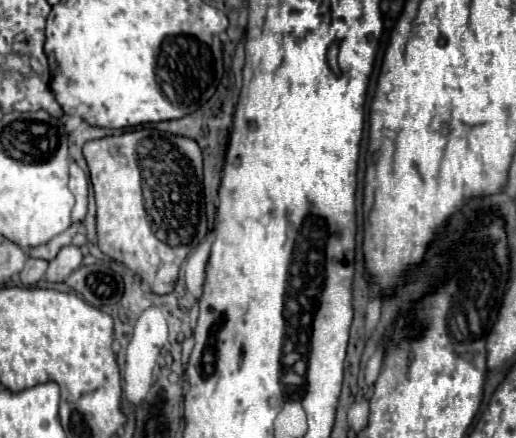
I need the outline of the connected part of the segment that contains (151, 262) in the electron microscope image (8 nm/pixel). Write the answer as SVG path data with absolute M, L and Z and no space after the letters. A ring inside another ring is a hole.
M144 126L144 128L136 128L118 136L108 136L108 138L100 138L100 140L90 140L84 144L84 156L90 168L90 180L92 180L92 188L94 188L94 196L96 196L96 206L98 206L98 248L108 254L112 260L124 262L136 276L140 276L142 280L148 282L150 290L156 294L168 294L174 290L174 284L178 280L178 270L180 264L184 262L184 258L188 256L190 250L194 250L202 238L206 236L206 218L204 218L204 188L202 188L202 150L196 144L196 140L186 138L186 136L176 136L170 132L160 132L152 126ZM142 182L146 182L146 198L144 198L144 190L142 190Z

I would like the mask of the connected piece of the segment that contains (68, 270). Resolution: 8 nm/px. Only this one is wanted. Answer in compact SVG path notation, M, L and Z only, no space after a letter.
M68 244L68 246L60 248L56 258L50 260L50 266L46 272L48 282L64 282L76 268L80 268L82 258L84 258L84 254L82 254L80 246Z

